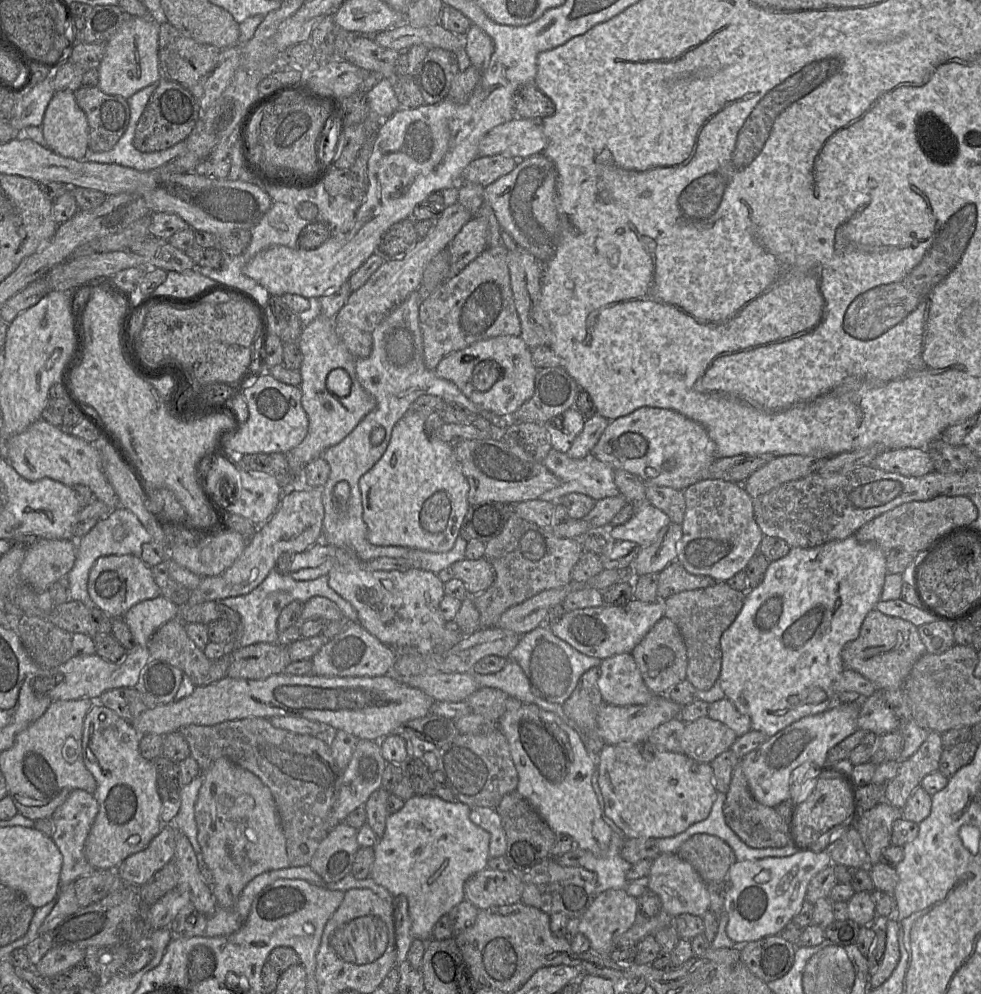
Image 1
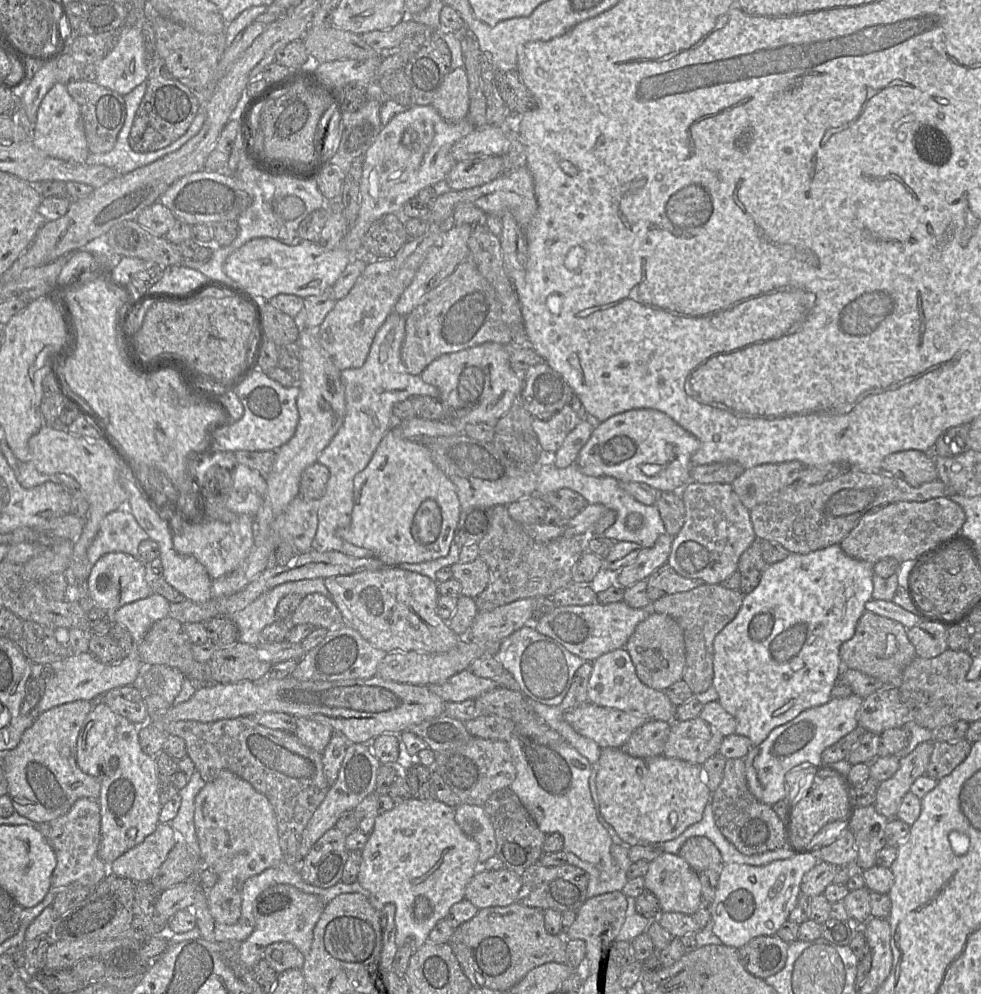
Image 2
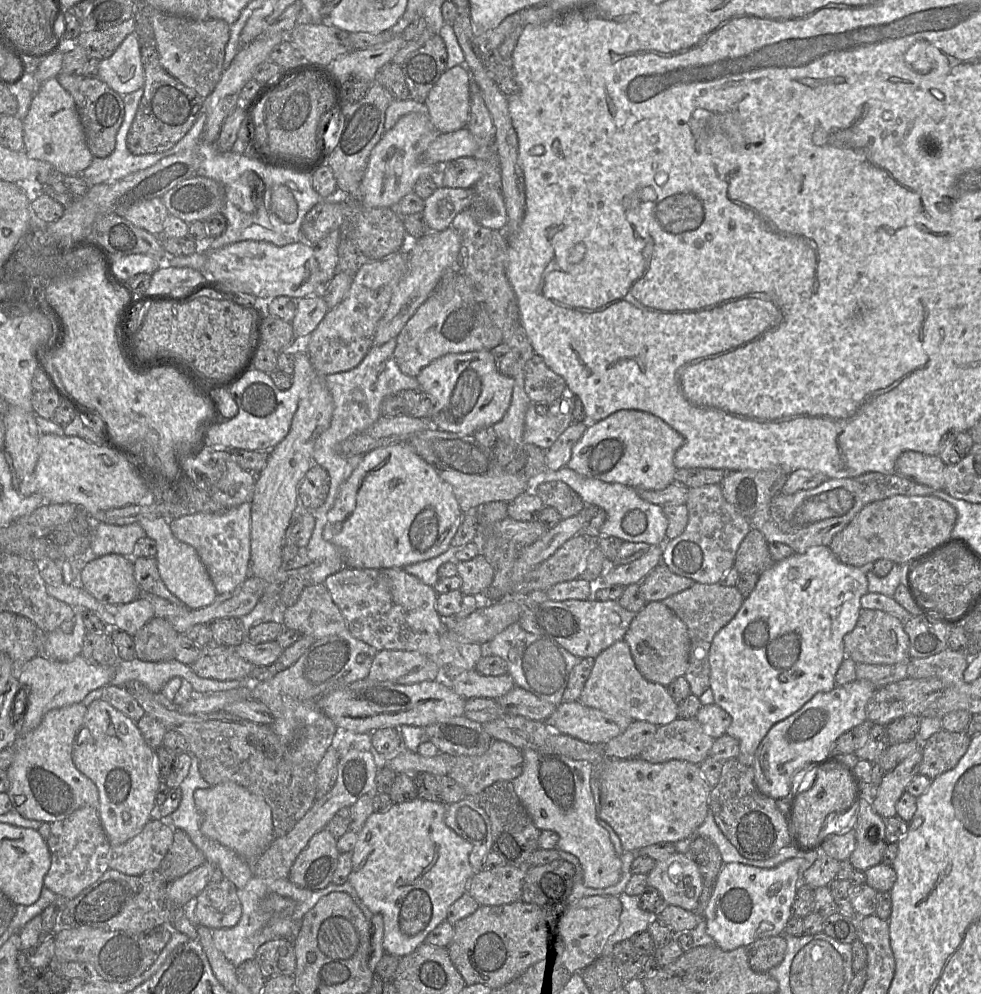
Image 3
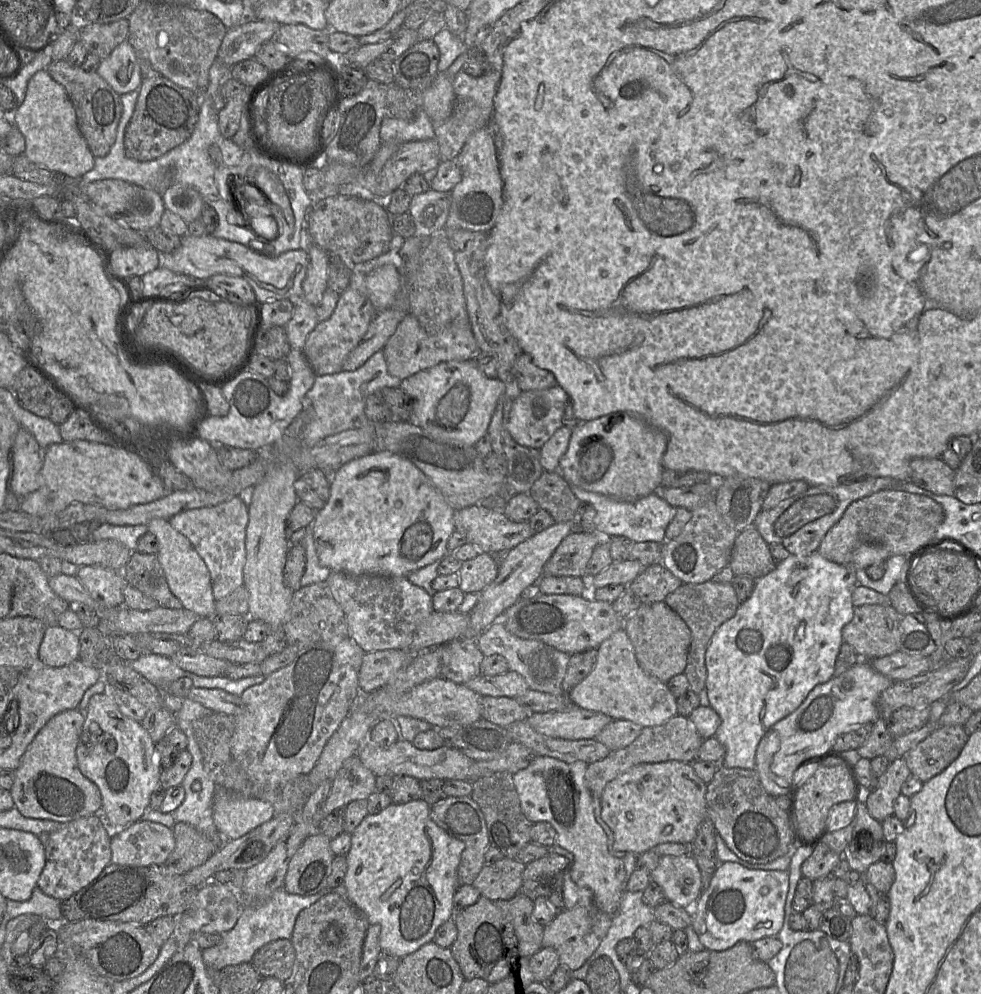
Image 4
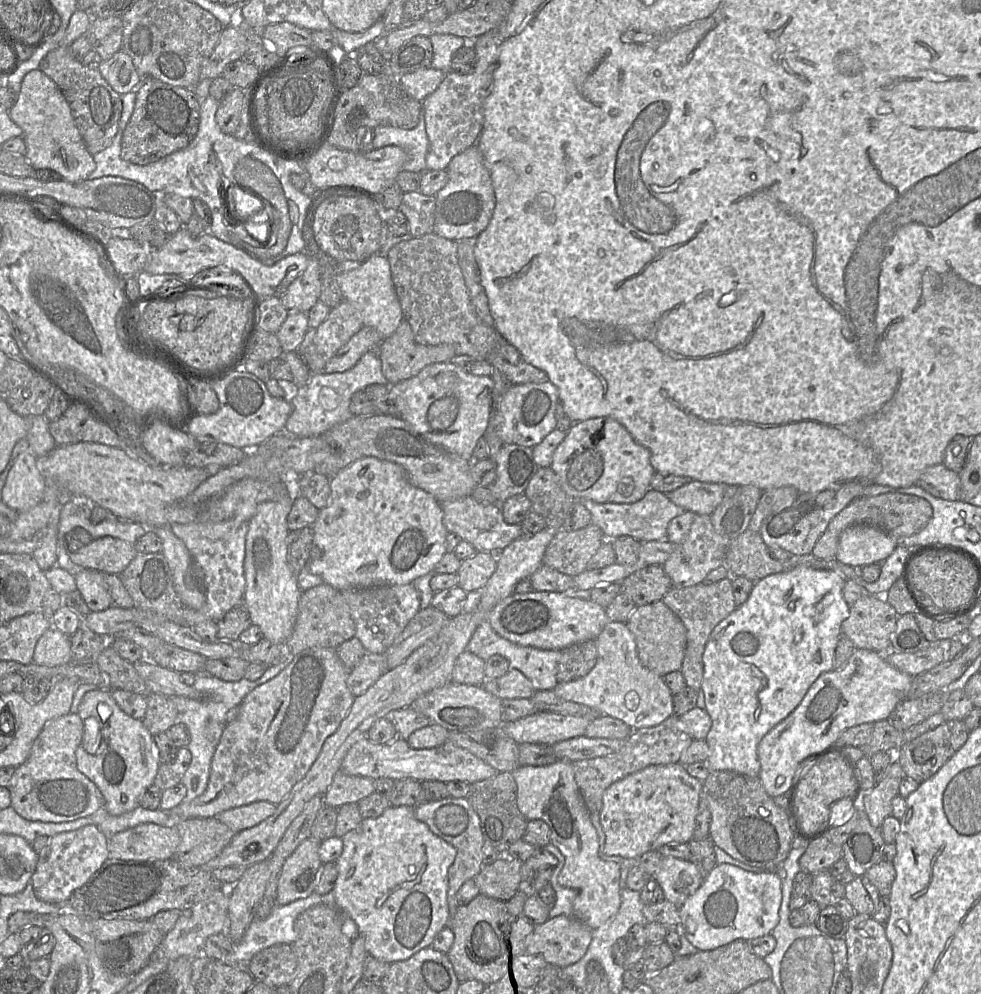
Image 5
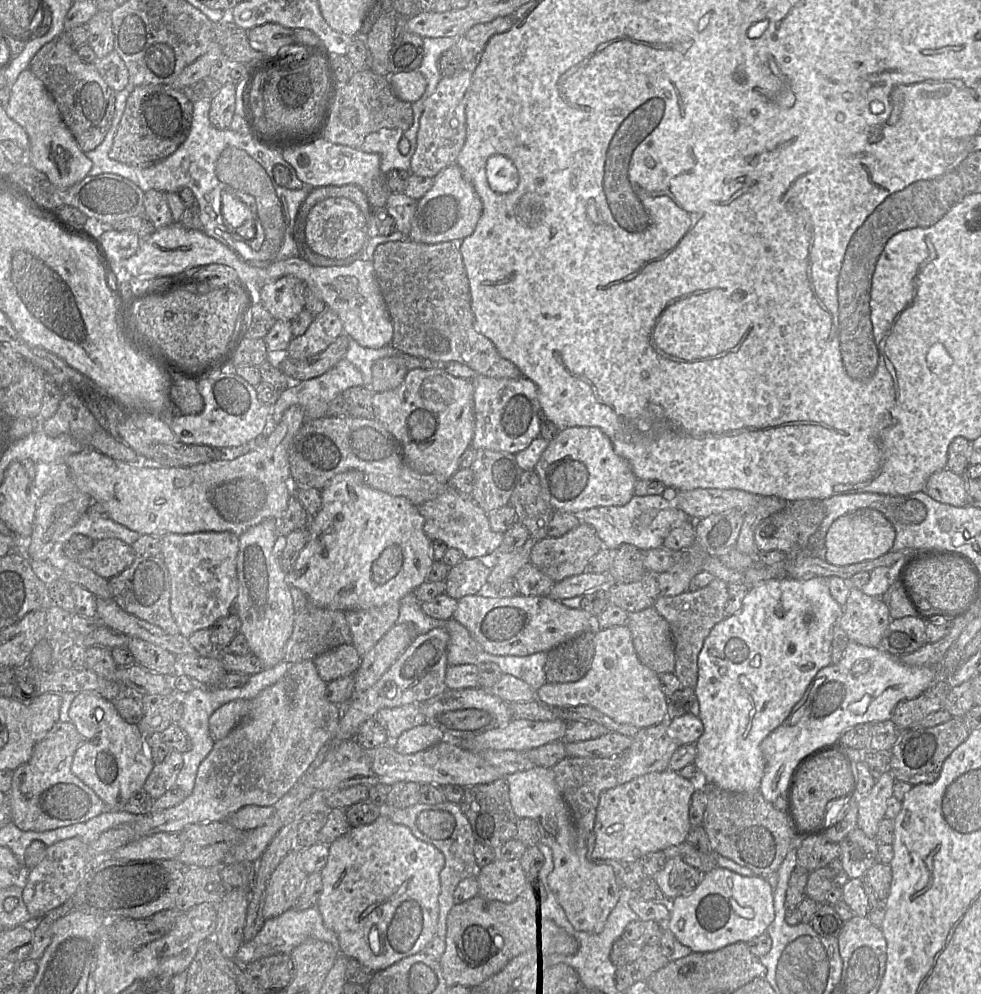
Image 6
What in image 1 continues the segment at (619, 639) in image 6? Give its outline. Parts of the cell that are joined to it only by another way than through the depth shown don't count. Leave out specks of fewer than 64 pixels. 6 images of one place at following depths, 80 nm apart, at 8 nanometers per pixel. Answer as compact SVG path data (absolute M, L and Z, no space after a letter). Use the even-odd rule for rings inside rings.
M621 653L602 659L598 668L598 687L606 704L645 705L656 696L644 683L631 653Z

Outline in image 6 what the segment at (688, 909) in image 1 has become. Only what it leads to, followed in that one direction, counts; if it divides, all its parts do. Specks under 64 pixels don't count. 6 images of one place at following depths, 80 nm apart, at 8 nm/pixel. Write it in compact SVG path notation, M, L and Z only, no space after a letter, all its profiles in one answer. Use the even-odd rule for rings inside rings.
M668 858L664 868L655 875L666 899L673 900L691 894L700 885L703 875L680 858Z

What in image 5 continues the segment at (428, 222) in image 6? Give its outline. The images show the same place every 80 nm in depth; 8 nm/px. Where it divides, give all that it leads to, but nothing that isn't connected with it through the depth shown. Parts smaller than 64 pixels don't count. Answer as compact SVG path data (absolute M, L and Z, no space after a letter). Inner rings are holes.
M474 144L455 156L445 171L447 183L435 196L433 233L453 241L477 237L487 228L495 209L493 184L483 155Z

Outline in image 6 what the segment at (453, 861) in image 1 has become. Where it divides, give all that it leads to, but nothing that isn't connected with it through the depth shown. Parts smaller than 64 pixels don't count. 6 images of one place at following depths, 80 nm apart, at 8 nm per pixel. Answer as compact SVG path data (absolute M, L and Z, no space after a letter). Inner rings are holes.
M386 815L379 816L371 824L351 828L349 832L331 843L329 845L328 861L320 871L323 888L317 902L317 908L321 913L324 925L337 935L340 954L348 958L356 959L359 964L376 973L404 958L422 952L427 944L436 937L439 918L438 897L441 891L440 873L444 865L445 857L441 851L432 844L416 838L408 827L393 823Z

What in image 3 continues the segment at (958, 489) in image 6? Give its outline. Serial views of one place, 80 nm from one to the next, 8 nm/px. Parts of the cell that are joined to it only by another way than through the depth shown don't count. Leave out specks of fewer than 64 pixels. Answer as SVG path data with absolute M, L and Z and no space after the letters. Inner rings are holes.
M909 450L897 458L895 472L914 482L943 490L945 466L938 454L927 455Z

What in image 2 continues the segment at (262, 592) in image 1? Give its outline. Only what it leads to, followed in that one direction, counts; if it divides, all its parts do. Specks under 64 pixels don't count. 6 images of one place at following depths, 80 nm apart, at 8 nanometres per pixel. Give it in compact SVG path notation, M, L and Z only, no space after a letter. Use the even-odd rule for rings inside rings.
M323 578L303 579L275 586L260 595L243 610L231 615L239 629L239 642L257 646L261 643L262 630L276 620L279 601L288 594L300 594L302 597L320 593L331 598Z

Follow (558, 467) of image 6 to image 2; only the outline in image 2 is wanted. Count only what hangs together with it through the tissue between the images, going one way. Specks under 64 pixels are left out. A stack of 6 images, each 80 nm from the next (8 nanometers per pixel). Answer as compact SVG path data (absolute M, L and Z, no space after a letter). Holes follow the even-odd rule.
M639 408L613 415L595 424L575 463L583 474L594 477L611 476L620 482L643 482L662 492L680 491L691 481L692 456L699 449L700 442L667 414L651 408Z

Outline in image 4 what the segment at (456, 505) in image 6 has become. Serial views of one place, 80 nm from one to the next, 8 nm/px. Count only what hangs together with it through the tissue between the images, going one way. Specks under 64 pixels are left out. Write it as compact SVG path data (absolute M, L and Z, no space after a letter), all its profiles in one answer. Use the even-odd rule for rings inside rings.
M480 505L455 510L453 522L455 531L463 533L467 543L493 555L502 555L534 535L527 521L510 521L503 512Z

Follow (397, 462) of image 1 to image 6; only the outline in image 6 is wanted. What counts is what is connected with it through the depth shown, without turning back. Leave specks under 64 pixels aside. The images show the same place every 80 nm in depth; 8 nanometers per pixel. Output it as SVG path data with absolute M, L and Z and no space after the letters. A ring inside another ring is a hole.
M350 470L340 473L326 484L322 489L322 507L319 512L311 518L309 524L308 541L286 575L290 587L301 590L310 602L317 607L330 610L341 610L344 612L378 608L392 602L400 601L405 596L412 594L419 586L427 581L427 577L434 563L431 549L433 541L427 537L423 530L424 518L419 513L418 507L404 497L393 496L386 492L371 488L366 484L363 473L359 471Z

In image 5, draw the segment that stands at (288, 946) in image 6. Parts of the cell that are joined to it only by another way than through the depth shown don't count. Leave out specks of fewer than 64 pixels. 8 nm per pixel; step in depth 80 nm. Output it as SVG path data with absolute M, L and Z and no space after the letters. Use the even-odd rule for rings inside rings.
M331 892L326 895L312 894L286 905L276 904L268 917L255 918L244 937L234 943L234 961L248 964L263 949L276 944L292 945L297 939L297 918L307 909L321 904L335 906Z

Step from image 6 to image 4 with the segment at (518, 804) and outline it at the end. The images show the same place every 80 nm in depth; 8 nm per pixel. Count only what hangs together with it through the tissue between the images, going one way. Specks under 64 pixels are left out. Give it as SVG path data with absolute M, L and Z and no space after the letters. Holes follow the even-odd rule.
M537 756L527 768L513 774L513 781L526 818L533 824L548 822L557 833L556 844L573 855L573 862L569 862L571 880L592 892L593 904L600 911L615 915L623 896L625 868L623 859L610 853L607 835L595 819L592 794L585 780L587 766L582 761L567 763Z

